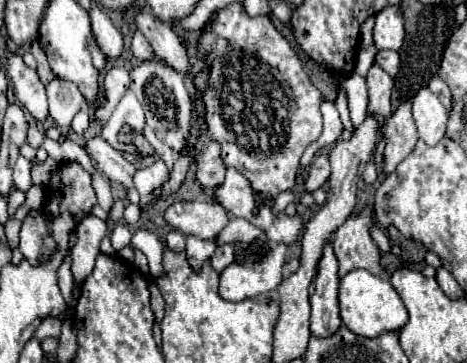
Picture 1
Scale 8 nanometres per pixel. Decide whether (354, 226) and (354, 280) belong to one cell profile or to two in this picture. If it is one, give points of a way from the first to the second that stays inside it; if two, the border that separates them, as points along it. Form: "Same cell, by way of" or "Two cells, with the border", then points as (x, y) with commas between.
Two cells, with the border (340, 278), (345, 277), (353, 269), (366, 269), (373, 275), (382, 275)

